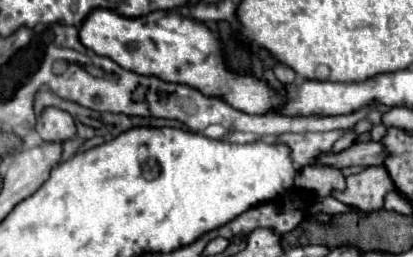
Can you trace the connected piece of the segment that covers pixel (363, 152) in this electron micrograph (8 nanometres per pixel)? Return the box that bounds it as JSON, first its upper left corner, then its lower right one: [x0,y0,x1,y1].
[319,143,387,169]

